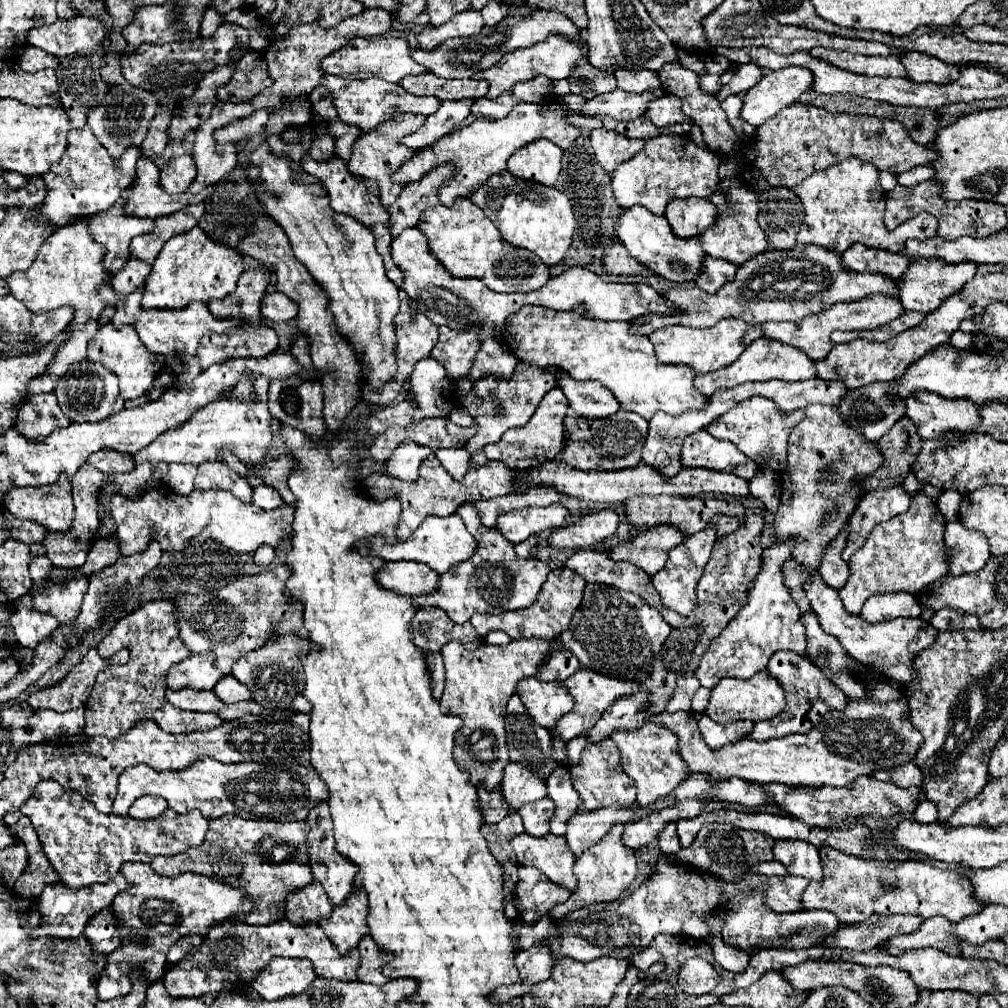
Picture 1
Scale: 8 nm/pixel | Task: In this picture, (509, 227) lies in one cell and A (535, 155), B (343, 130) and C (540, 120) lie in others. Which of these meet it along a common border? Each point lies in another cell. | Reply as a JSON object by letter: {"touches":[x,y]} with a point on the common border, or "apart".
{"A":{"touches":[528,180]},"B":"apart","C":{"touches":[486,182]}}

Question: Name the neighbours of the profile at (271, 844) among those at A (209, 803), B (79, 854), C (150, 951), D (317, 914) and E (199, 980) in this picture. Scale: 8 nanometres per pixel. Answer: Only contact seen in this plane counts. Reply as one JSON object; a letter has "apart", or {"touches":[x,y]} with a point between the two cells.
{"A":{"touches":[256,819]},"B":{"touches":[179,853]},"C":{"touches":[213,878]},"D":{"touches":[294,892]},"E":{"touches":[259,924]}}

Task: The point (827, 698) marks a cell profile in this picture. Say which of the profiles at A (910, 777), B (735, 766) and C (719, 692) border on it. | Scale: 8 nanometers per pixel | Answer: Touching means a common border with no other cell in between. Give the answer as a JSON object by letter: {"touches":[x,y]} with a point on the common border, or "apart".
{"A":"apart","B":{"touches":[800,732]},"C":{"touches":[784,697]}}

